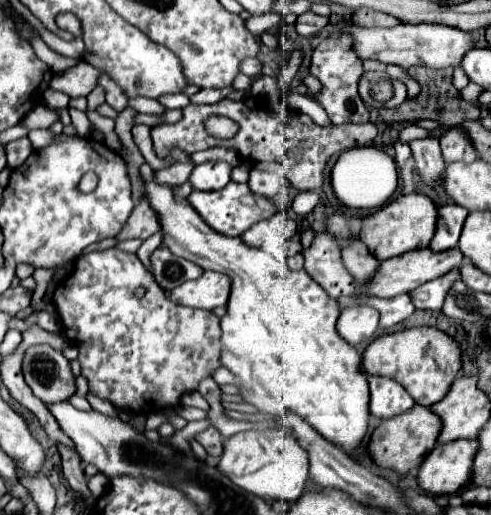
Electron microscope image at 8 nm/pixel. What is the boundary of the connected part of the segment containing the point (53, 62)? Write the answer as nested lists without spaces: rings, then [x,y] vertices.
[[[33,39],[31,45],[33,45],[35,53],[37,53],[55,73],[57,73],[57,71],[63,71],[63,69],[69,69],[69,67],[73,67],[73,65],[79,63],[79,59],[69,59],[69,57],[63,57],[63,55],[59,55],[59,53],[55,53],[53,49],[49,49],[49,47],[45,45],[43,39]]]

